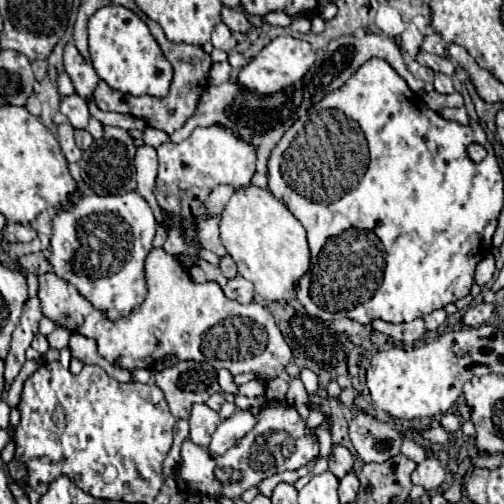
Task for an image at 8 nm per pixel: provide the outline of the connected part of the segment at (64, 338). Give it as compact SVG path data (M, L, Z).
M57 327L57 329L47 337L47 341L49 341L51 347L63 349L63 347L69 343L69 335L71 335L71 331L65 331L65 327Z

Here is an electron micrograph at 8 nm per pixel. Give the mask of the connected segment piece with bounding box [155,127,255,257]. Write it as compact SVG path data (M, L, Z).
M195 127L185 141L163 143L157 149L157 155L159 175L155 185L155 197L161 209L189 219L191 225L197 229L199 245L223 257L227 251L219 239L219 217L207 219L203 213L203 201L207 199L209 191L221 183L229 183L233 187L249 185L255 173L255 149L249 143L239 141L231 131L223 127Z

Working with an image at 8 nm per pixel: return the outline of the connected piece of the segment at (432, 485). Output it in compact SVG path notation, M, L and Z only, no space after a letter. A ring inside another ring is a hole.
M429 457L429 459L425 459L423 463L419 463L419 465L417 465L417 469L413 471L411 479L413 479L413 483L415 483L415 485L425 487L427 491L439 489L439 487L441 487L441 483L445 481L445 467L441 465L441 461L439 461L439 459Z

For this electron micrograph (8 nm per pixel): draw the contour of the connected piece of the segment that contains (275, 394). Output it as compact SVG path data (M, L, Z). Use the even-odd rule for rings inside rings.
M277 377L277 379L271 379L271 381L267 383L267 387L265 387L265 393L267 393L267 397L273 397L273 399L279 399L279 401L283 401L283 399L285 399L285 393L287 393L287 387L289 387L287 379L283 379L283 377Z

